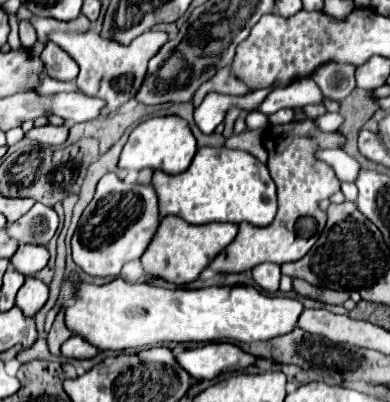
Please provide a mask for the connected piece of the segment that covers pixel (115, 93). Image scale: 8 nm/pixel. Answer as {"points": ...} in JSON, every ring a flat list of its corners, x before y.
{"points":[[150,29,148,33,142,33,140,37,136,37,130,45,120,45,116,41,102,39,94,31,50,33,50,41,54,41,58,47,62,47,78,63,78,67,80,67,78,79,76,79,78,89,90,97,100,97,106,103,104,113,100,113,100,117,108,117,114,111,118,111,120,105,124,105,138,93,138,89,146,77,146,65,168,41,168,33]]}

